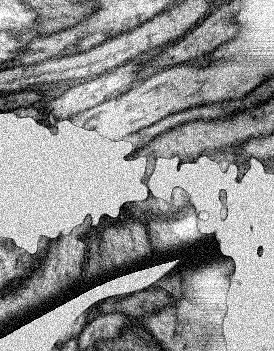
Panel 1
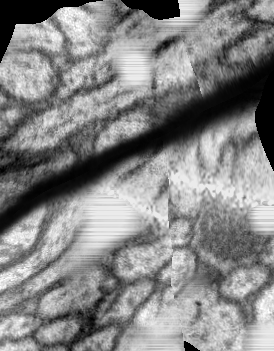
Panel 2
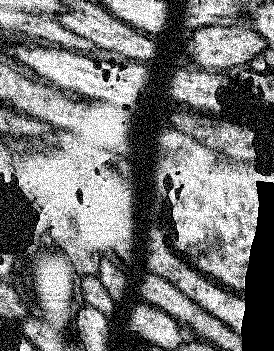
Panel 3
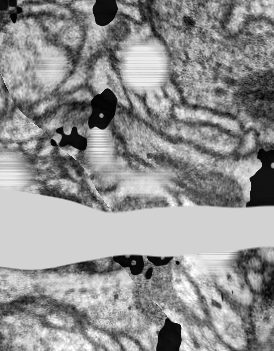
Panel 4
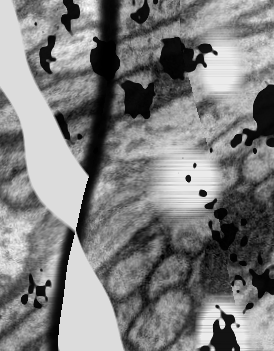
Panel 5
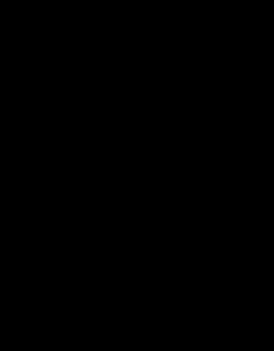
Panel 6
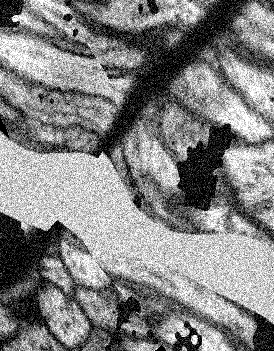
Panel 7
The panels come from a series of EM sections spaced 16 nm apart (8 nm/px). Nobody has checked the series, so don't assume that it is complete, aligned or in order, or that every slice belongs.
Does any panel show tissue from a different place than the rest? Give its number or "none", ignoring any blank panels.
4

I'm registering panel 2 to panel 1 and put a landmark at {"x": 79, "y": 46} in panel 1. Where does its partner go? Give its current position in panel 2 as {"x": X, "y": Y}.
{"x": 94, "y": 79}

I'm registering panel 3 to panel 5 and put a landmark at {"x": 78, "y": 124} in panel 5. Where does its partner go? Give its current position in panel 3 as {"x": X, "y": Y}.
{"x": 190, "y": 123}

